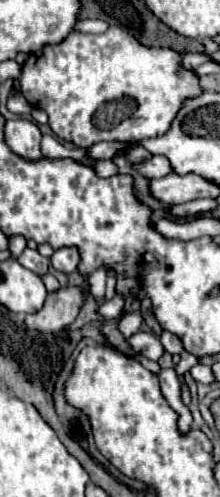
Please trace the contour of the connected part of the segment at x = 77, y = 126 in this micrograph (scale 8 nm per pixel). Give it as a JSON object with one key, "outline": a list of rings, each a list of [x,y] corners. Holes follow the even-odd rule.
{"outline":[[[119,27],[101,35],[73,31],[57,45],[31,53],[19,77],[25,99],[47,111],[49,127],[63,141],[89,147],[97,141],[141,141],[163,135],[183,99],[201,93],[193,71],[181,67],[181,55],[171,49],[141,45]],[[109,103],[109,117],[105,105]]]}

